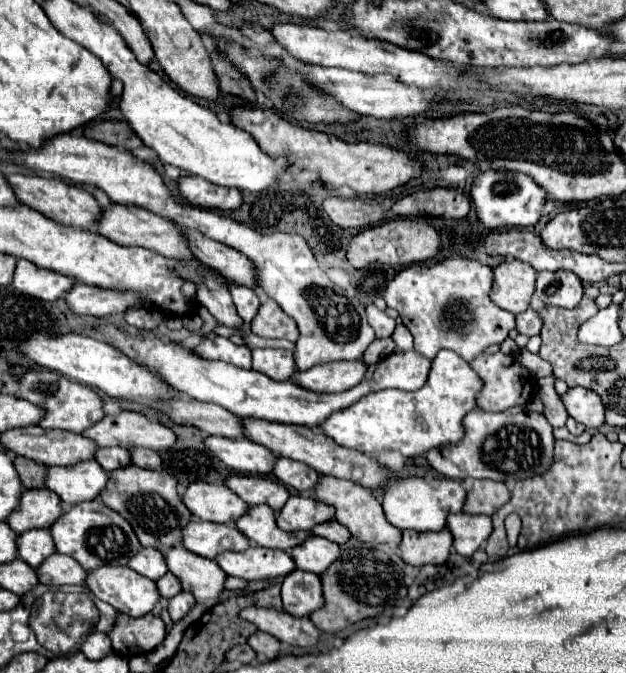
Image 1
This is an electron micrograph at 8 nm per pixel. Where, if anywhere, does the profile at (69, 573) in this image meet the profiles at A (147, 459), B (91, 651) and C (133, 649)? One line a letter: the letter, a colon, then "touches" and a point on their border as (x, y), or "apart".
A: apart
B: apart
C: apart

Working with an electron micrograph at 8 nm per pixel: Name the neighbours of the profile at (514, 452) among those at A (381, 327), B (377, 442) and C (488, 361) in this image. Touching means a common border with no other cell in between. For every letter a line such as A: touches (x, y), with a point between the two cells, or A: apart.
A: apart
B: touches (456, 441)
C: touches (499, 411)

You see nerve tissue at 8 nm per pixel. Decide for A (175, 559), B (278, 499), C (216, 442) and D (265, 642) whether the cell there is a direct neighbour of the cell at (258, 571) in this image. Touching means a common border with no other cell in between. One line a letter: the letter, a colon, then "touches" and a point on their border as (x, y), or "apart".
A: touches (220, 567)
B: apart
C: apart
D: apart

